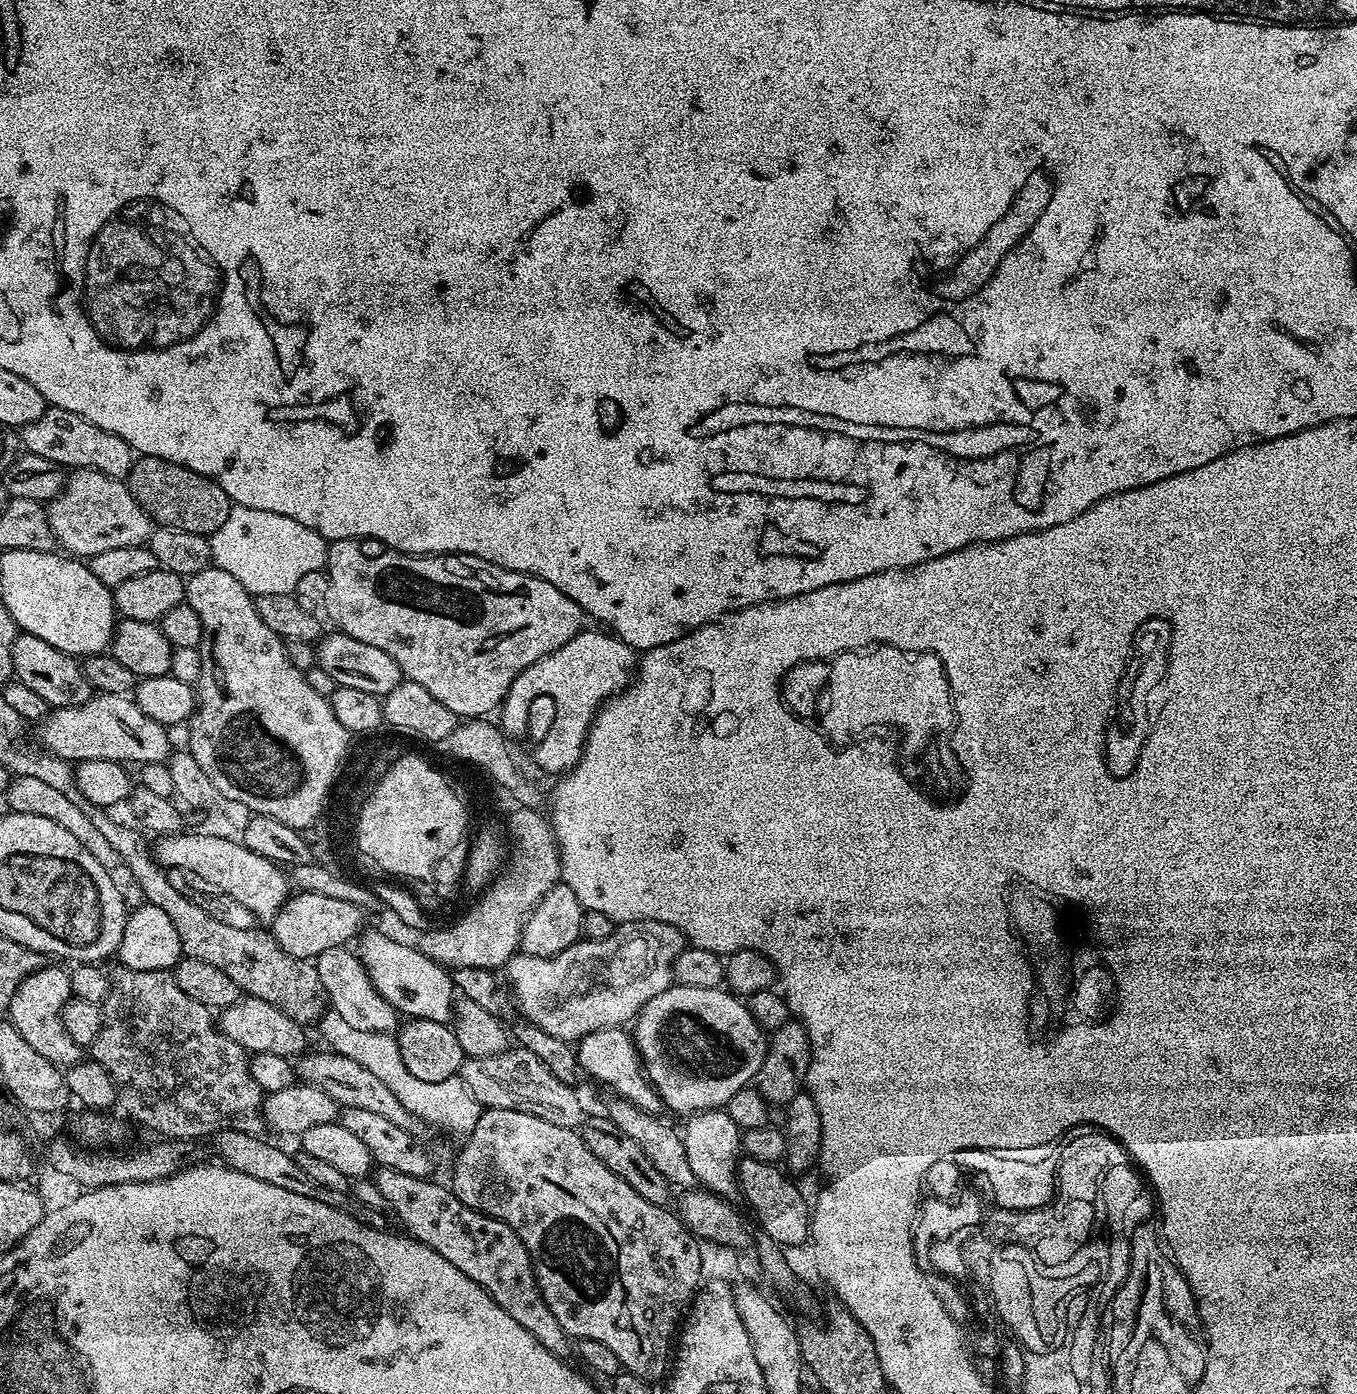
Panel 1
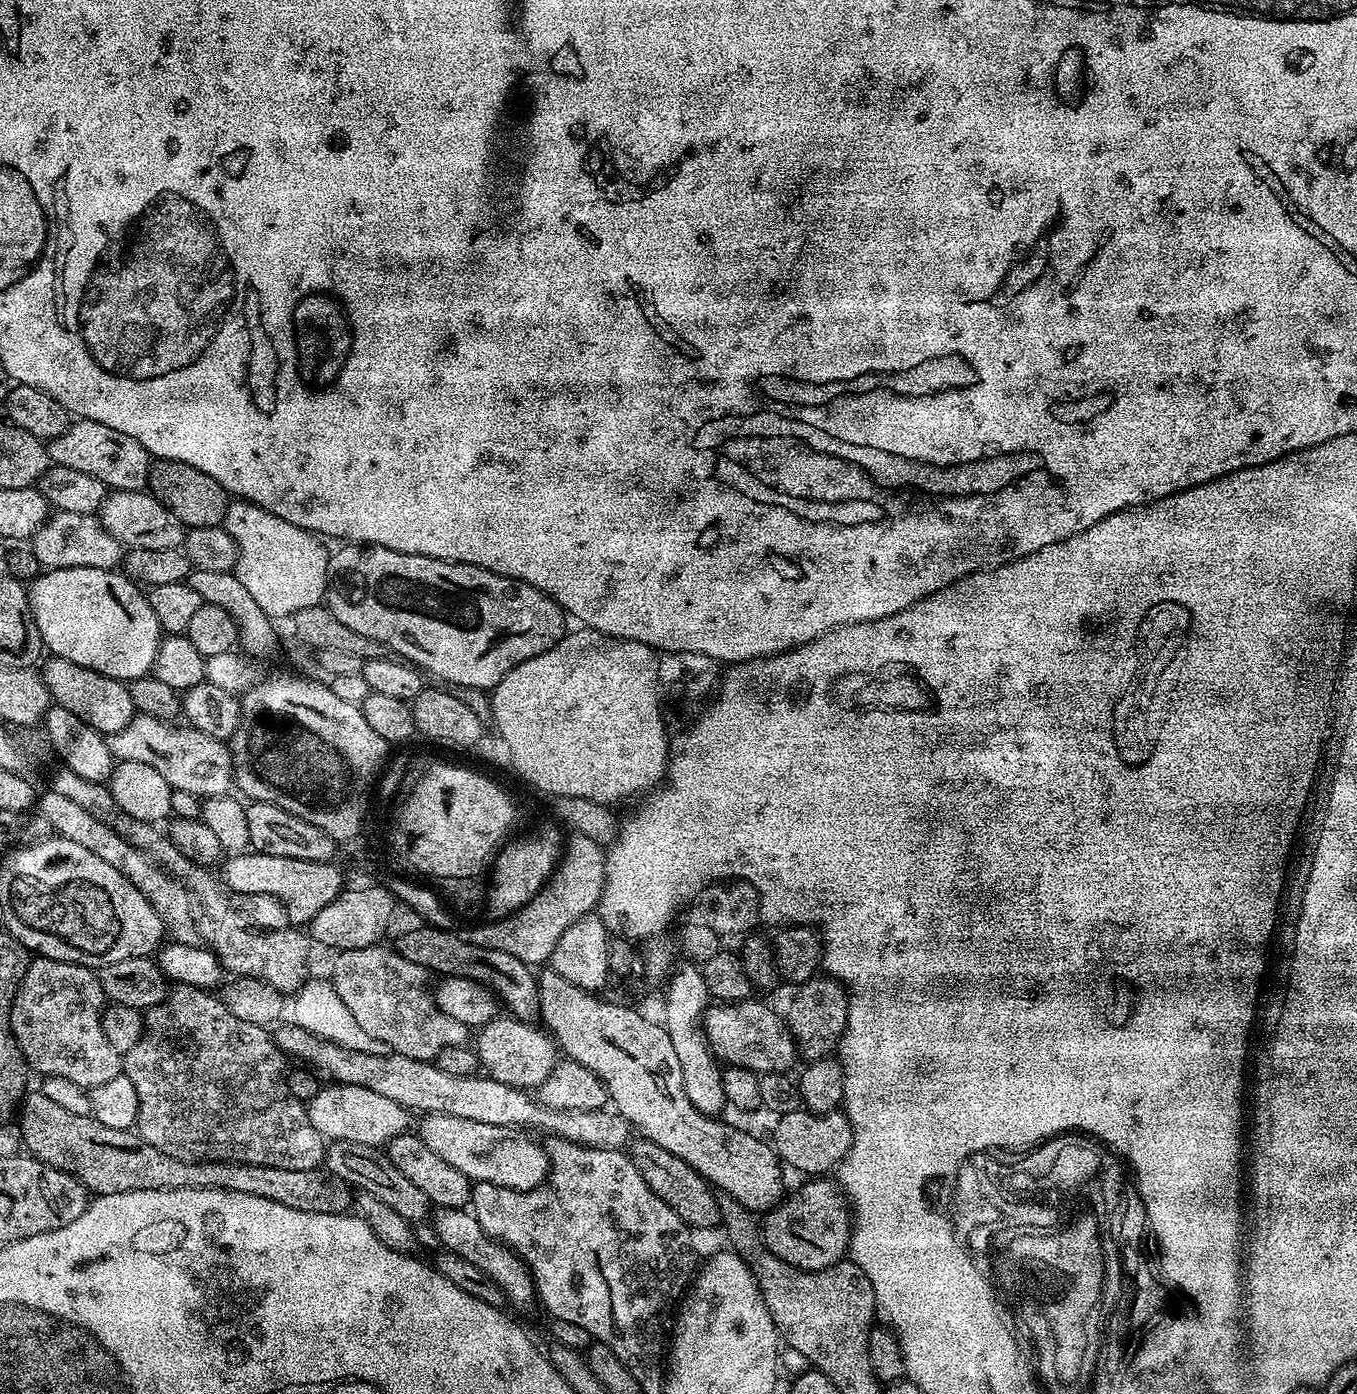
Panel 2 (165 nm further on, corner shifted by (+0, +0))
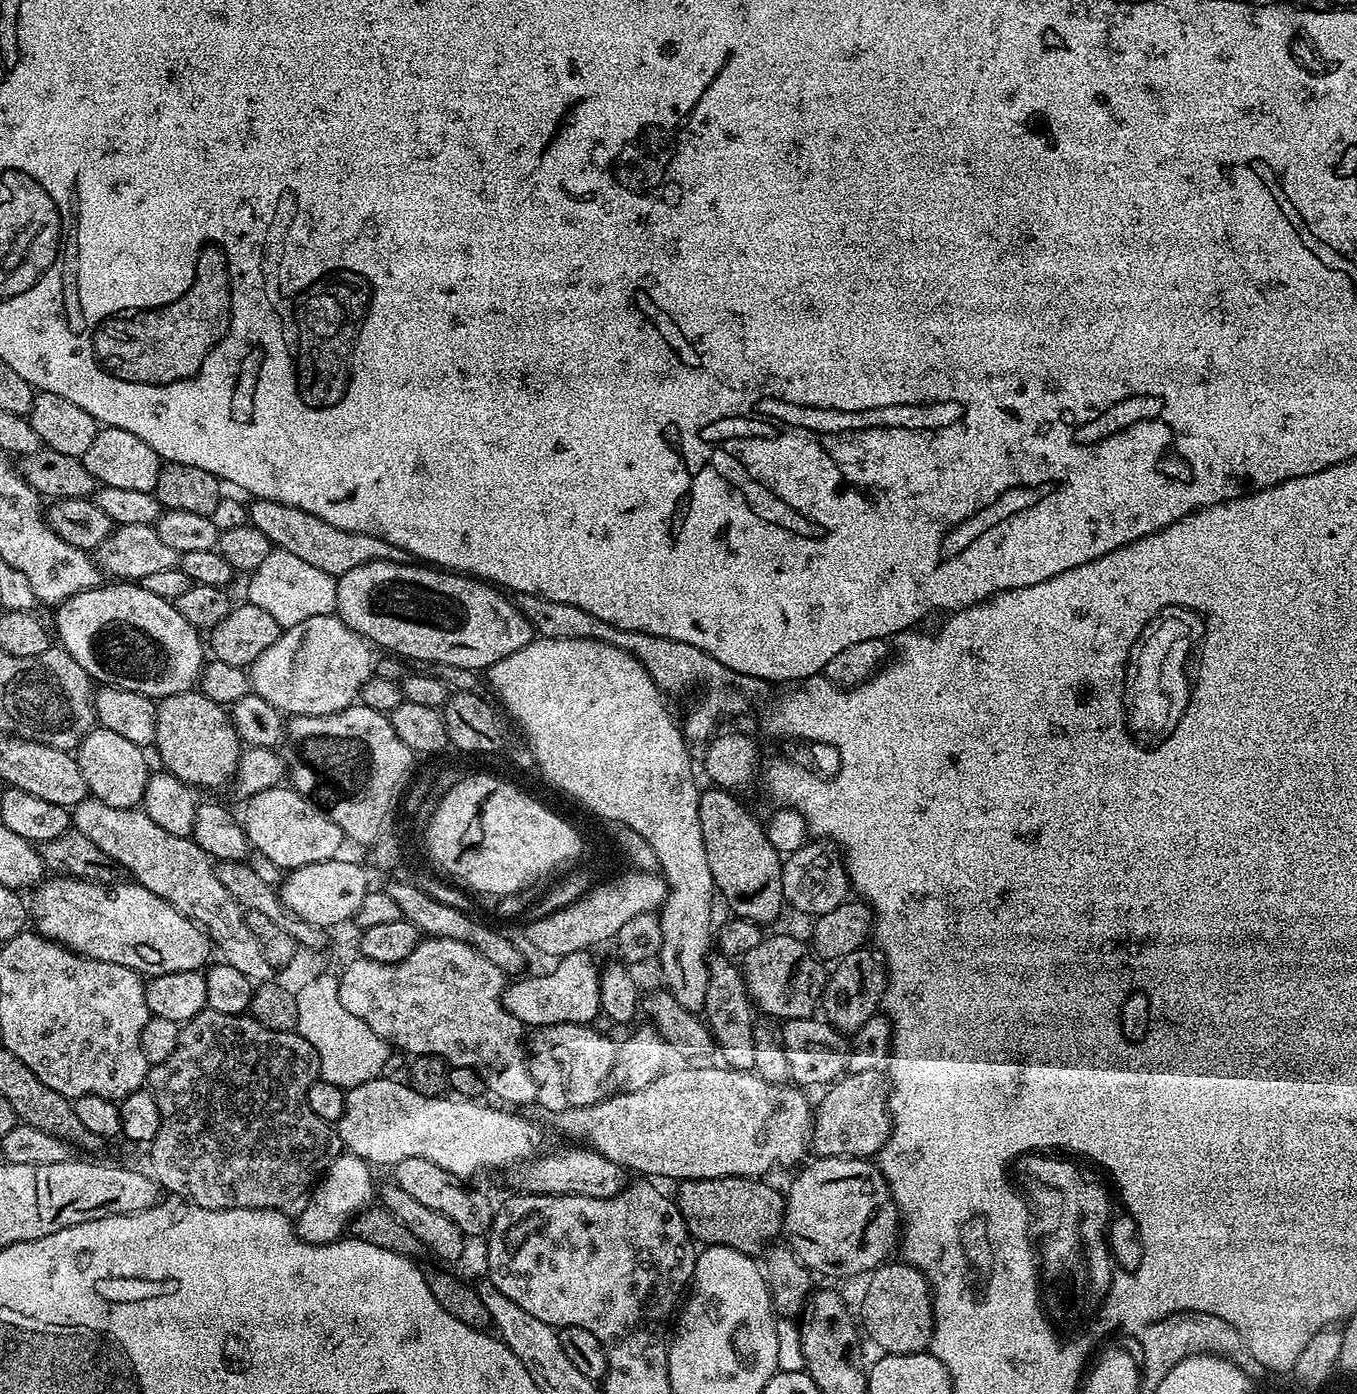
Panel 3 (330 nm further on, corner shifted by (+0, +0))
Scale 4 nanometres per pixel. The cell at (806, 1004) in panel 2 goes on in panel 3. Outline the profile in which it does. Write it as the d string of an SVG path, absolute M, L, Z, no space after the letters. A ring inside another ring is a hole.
M868 948L852 951L835 963L834 972L825 979L824 992L821 996L825 1019L837 1031L854 1034L874 1015L877 1015L887 984L887 967L883 959Z

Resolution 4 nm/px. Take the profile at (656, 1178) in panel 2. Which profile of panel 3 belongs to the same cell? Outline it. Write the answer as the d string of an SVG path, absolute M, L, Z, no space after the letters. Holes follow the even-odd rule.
M751 1176L683 1181L677 1187L680 1189L674 1192L674 1199L680 1207L680 1213L693 1241L704 1246L730 1246L734 1250L749 1254L763 1253L781 1235L786 1199L781 1189L779 1192L764 1183L768 1182Z

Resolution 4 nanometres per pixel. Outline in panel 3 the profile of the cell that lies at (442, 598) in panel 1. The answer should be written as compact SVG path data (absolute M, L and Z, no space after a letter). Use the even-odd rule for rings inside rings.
M383 560L354 566L354 570L346 570L346 574L338 577L335 615L377 649L385 648L388 651L385 653L395 654L405 661L425 660L428 666L445 664L487 670L494 662L510 658L510 654L522 650L522 646L534 639L530 622L507 598L501 589L458 572L425 566L420 562L399 564Z

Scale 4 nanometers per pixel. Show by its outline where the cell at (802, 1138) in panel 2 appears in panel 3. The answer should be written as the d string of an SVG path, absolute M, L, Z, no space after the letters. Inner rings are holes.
M880 1070L848 1072L827 1089L824 1101L814 1108L810 1148L817 1157L875 1157L888 1140L892 1115L888 1112L889 1081Z

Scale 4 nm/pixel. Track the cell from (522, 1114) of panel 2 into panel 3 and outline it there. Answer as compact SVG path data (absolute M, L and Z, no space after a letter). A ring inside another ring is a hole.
M718 1066L718 1068L673 1068L669 1067L660 1077L654 1078L644 1089L633 1092L617 1091L617 1096L609 1095L600 1101L599 1104L582 1106L581 1108L561 1108L555 1114L552 1124L564 1136L581 1136L583 1143L589 1149L622 1166L629 1173L641 1172L641 1177L656 1178L652 1176L665 1176L668 1180L683 1182L685 1180L713 1180L723 1176L751 1176L753 1178L767 1177L767 1172L771 1168L776 1168L779 1164L799 1165L805 1159L804 1151L807 1153L810 1148L812 1138L812 1122L814 1119L814 1108L804 1097L805 1089L795 1083L771 1084L764 1081L762 1077L756 1075L755 1071L740 1071L738 1069Z

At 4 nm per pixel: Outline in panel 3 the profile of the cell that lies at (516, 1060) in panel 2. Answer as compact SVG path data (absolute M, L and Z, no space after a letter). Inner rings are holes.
M550 1024L531 1033L528 1066L532 1070L532 1077L537 1089L542 1093L543 1099L545 1096L550 1103L556 1104L557 1109L581 1108L599 1104L601 1100L605 1099L604 1087L607 1086L611 1076L613 1079L618 1068L617 1041L603 1036L600 1032L595 1032L594 1029L595 1027L582 1024Z

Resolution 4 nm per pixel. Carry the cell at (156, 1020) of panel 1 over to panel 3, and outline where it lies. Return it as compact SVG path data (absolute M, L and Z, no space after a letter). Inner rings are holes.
M205 1010L195 1016L194 1019L189 1020L187 1024L180 1029L180 1038L178 1046L174 1050L174 1054L170 1054L170 1058L166 1058L166 1062L161 1064L153 1064L148 1069L148 1078L146 1081L147 1087L154 1096L154 1102L158 1102L158 1114L160 1115L160 1125L158 1126L158 1134L150 1142L150 1149L152 1148L152 1168L150 1167L151 1175L154 1177L157 1184L165 1193L171 1194L173 1197L179 1198L194 1206L202 1206L210 1210L226 1210L227 1208L279 1208L281 1210L287 1209L287 1204L292 1204L300 1195L303 1197L319 1181L320 1177L324 1175L324 1171L332 1165L332 1163L342 1154L342 1145L340 1142L340 1133L329 1121L318 1118L318 1114L314 1114L314 1110L310 1110L310 1102L308 1101L308 1091L315 1080L320 1079L320 1063L318 1062L318 1054L314 1050L314 1046L310 1046L310 1042L306 1042L306 1038L302 1038L299 1032L293 1030L291 1032L275 1032L266 1026L262 1026L253 1020L251 1015L245 1014L242 1016L235 1016L234 1014L218 1014L211 1010Z

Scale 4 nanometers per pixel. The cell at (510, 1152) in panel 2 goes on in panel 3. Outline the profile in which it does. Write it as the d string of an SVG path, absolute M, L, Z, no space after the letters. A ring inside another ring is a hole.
M579 1146L570 1152L556 1152L553 1156L548 1156L545 1160L533 1158L523 1165L524 1168L524 1188L523 1191L528 1194L538 1196L585 1196L586 1198L614 1198L629 1183L629 1173L610 1158L602 1154L593 1152L587 1147Z

